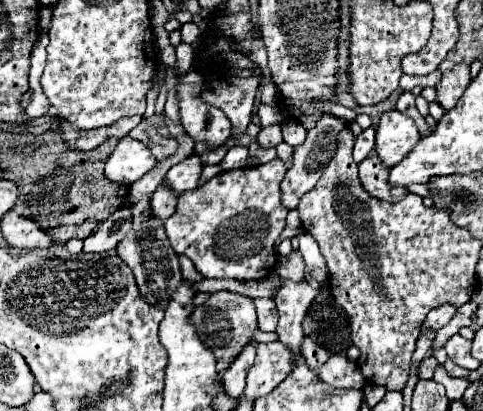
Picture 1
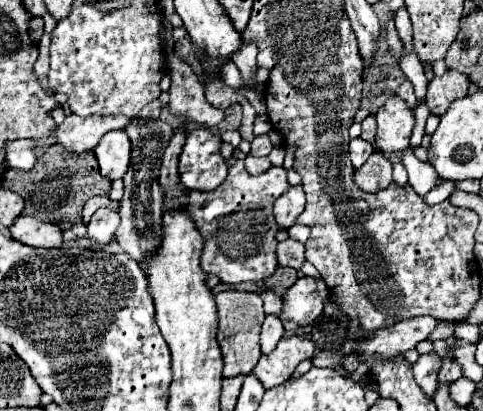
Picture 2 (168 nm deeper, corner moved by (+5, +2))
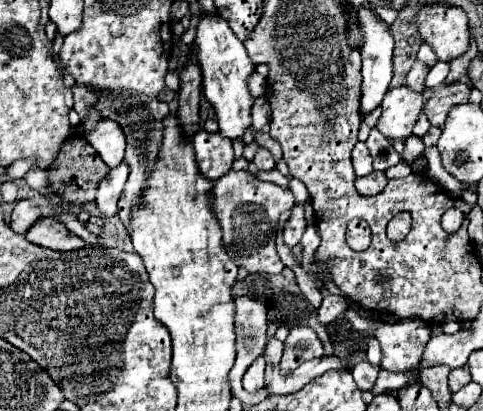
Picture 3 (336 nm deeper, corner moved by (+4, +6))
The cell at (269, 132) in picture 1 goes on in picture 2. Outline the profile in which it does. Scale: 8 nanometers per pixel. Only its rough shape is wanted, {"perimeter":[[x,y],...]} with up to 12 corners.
{"perimeter":[[269,136],[251,142],[251,156],[269,156],[273,144]]}

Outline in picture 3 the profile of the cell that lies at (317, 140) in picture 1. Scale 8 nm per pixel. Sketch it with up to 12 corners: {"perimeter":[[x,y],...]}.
{"perimeter":[[294,204],[284,224],[286,246],[300,242],[306,220],[302,204]]}

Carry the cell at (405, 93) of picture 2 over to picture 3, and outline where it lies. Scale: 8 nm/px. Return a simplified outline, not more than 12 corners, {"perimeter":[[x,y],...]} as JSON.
{"perimeter":[[416,62],[408,76],[406,86],[424,92],[428,66]]}

